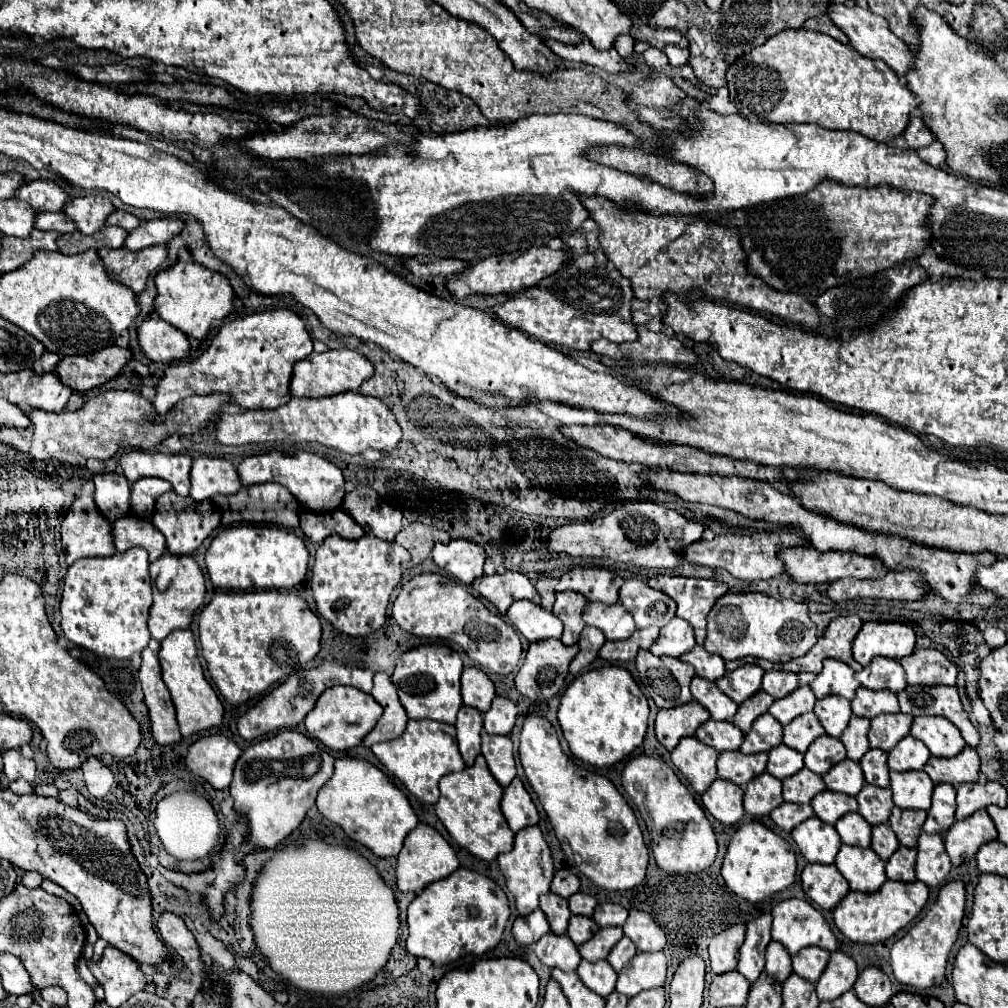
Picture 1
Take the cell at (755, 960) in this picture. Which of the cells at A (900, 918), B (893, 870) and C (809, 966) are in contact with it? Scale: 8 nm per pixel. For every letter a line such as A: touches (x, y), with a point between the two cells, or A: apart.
A: apart
B: apart
C: apart

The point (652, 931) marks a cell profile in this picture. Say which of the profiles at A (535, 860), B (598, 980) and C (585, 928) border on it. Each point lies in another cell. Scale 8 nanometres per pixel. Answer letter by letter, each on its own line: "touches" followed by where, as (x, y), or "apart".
A: apart
B: apart
C: apart

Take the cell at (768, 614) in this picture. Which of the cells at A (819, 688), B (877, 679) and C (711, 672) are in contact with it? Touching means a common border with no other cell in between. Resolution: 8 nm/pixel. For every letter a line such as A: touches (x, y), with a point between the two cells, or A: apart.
A: apart
B: apart
C: touches (714, 653)

